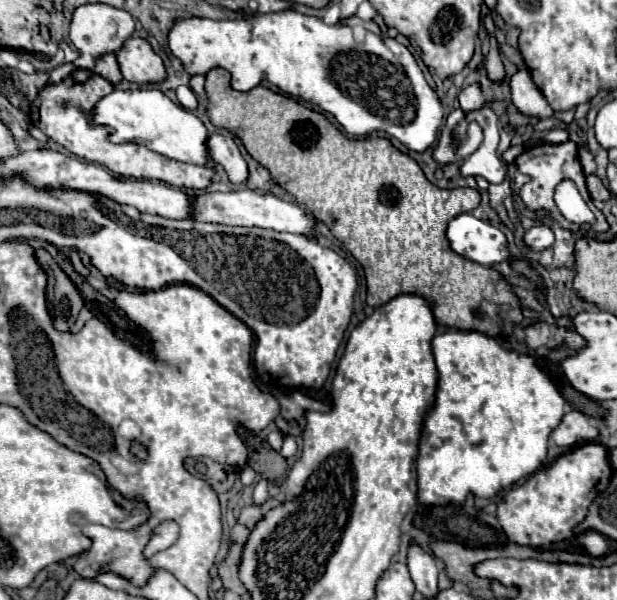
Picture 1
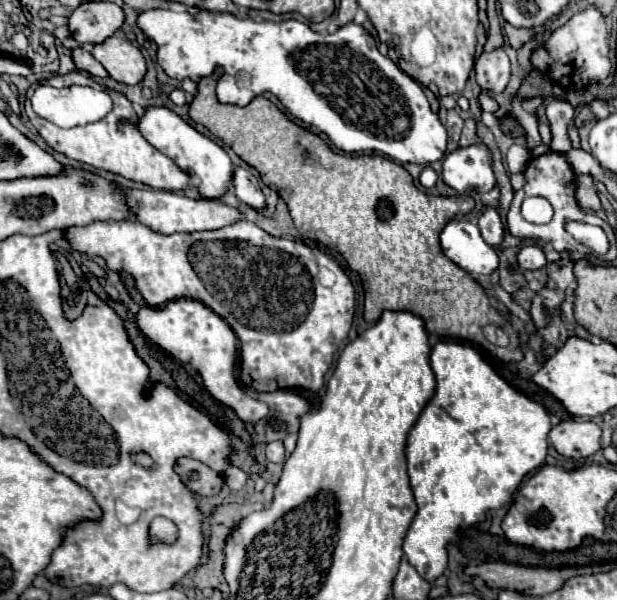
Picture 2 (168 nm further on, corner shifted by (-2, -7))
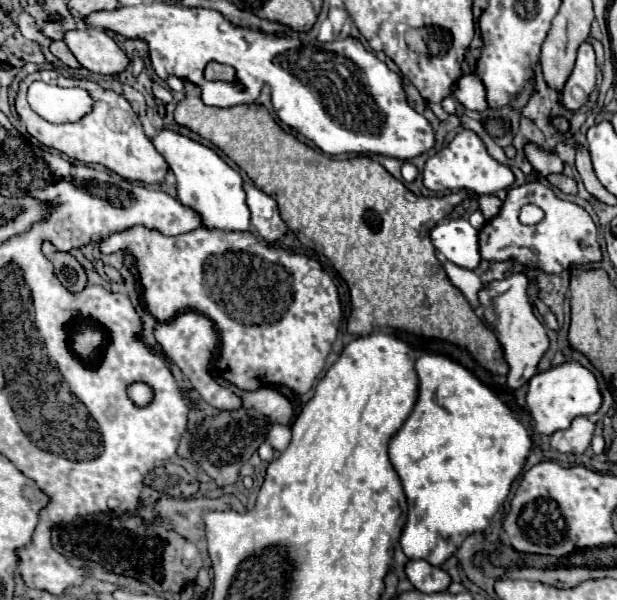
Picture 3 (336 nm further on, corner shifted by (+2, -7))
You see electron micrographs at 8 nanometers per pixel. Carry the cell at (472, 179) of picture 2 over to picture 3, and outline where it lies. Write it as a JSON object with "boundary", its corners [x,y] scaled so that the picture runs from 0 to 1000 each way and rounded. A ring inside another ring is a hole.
{"boundary":[[[749,215],[720,248],[713,248],[707,258],[700,258],[694,265],[684,298],[687,298],[687,308],[700,318],[755,315],[755,318],[771,318],[775,325],[794,325],[794,322],[807,318],[807,308],[804,308],[807,288],[820,288],[820,278],[804,272],[801,265],[794,265],[784,238],[778,235],[778,228],[771,222]],[[797,288],[801,288],[801,312],[797,312]]]}

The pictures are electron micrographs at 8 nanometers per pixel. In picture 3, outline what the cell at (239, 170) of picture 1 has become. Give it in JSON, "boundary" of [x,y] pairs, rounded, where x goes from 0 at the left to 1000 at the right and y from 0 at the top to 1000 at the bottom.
{"boundary":[[[395,308],[399,342],[405,348],[405,372],[421,388],[421,395],[434,405],[457,398],[464,388],[464,372],[454,362],[451,338],[421,318],[415,308]]]}

